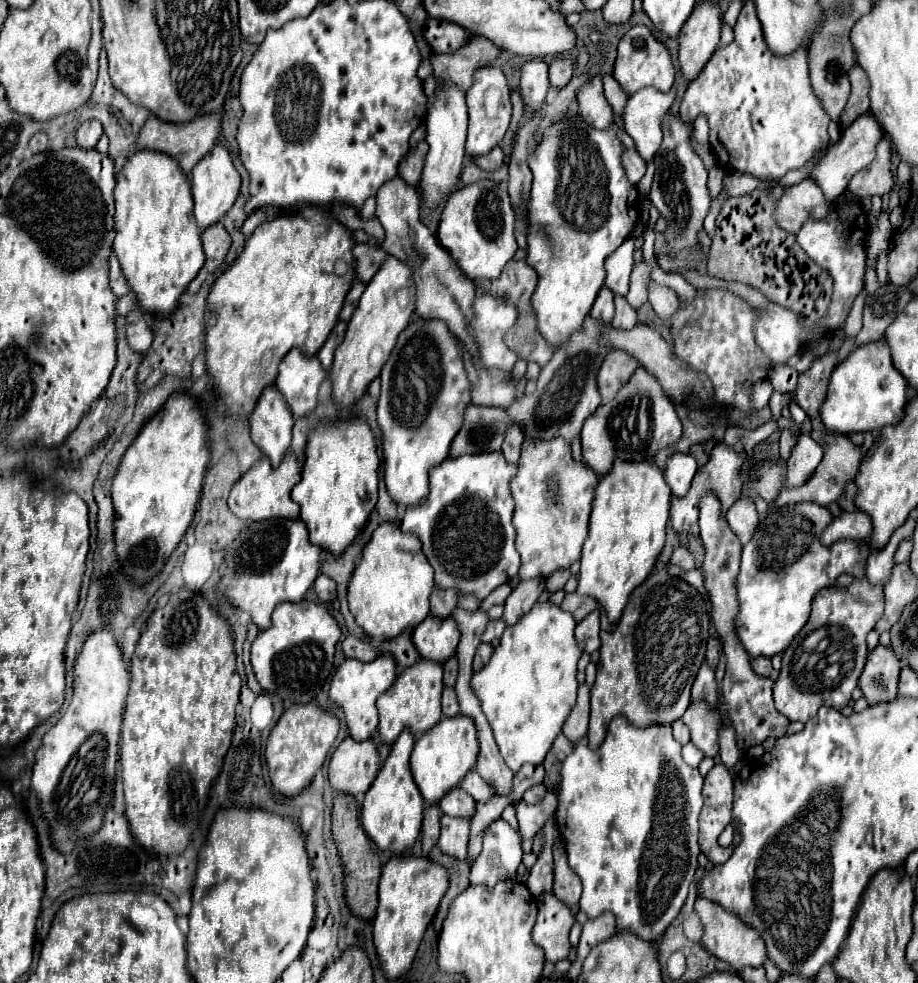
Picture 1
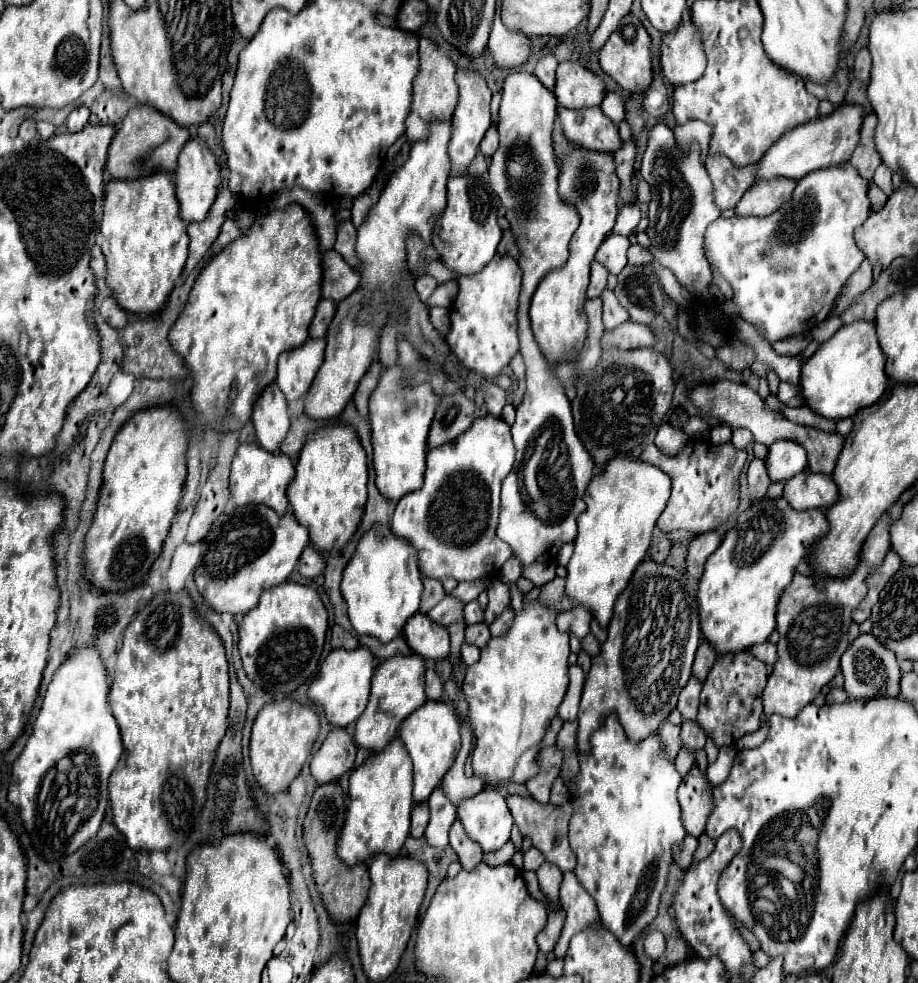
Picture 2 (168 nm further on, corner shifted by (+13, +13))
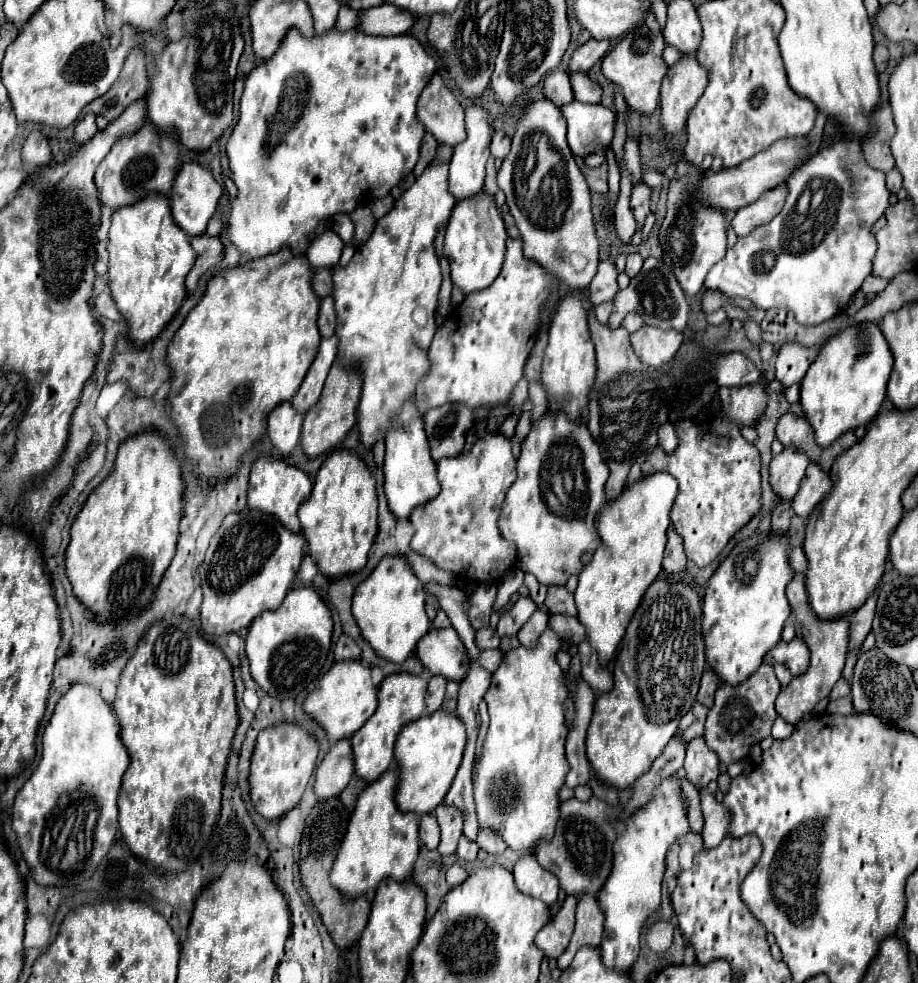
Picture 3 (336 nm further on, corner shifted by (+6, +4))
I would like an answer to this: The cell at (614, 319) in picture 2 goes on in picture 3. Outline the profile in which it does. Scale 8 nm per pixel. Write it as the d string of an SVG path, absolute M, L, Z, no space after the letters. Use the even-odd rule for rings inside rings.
M630 312L630 314L622 320L622 326L624 326L628 332L636 332L642 324L644 324L644 320L642 320L642 316L640 316L638 312Z

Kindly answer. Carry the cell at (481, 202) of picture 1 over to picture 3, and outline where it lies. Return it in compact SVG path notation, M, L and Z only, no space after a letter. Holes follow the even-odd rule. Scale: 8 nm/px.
M478 192L472 198L456 202L446 228L444 256L450 260L452 282L462 290L462 294L484 290L496 280L506 254L506 238L504 220L490 194Z

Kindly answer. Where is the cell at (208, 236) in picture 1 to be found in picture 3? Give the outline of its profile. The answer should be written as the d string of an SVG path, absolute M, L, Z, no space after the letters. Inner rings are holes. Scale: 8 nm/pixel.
M196 236L190 240L194 252L196 252L196 262L192 266L192 270L186 276L186 288L188 292L196 290L196 284L200 280L200 276L214 268L222 258L224 258L224 246L220 242L220 238L210 238L210 236Z

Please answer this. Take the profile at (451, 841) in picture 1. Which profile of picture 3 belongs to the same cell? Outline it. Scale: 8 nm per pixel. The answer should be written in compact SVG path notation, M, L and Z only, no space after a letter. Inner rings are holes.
M438 806L436 818L442 830L442 840L438 846L440 854L454 854L458 840L462 836L462 812L454 806Z

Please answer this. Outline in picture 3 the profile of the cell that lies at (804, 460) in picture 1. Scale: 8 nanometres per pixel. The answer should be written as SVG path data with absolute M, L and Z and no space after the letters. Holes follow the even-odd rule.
M784 448L778 456L772 458L770 462L770 484L772 490L782 498L782 500L792 500L798 492L798 486L804 478L806 466L810 464L808 456L804 452Z

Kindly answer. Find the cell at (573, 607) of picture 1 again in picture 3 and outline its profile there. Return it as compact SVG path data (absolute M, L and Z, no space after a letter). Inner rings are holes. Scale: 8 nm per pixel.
M548 586L546 606L550 608L550 614L568 614L568 616L578 614L574 604L574 594L570 594L566 586Z

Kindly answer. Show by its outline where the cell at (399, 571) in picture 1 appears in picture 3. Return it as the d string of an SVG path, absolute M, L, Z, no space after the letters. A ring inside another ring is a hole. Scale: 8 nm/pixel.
M386 556L376 566L376 570L356 588L352 598L352 614L362 638L378 656L390 662L404 662L408 656L412 656L418 640L430 630L424 598L426 592L422 592L422 582L408 566L406 556Z

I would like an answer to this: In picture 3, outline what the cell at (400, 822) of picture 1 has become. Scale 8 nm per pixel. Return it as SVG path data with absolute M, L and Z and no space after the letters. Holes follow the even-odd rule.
M392 768L364 788L358 796L354 814L350 818L346 836L342 840L340 852L332 864L330 882L332 886L344 894L344 898L354 900L358 896L366 896L370 890L376 890L380 880L392 878L396 882L404 882L410 878L414 862L420 852L418 842L418 816L412 812L400 812L394 800L398 784L398 772Z

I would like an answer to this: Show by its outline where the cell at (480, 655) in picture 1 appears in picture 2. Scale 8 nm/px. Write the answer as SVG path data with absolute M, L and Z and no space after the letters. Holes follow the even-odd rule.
M477 623L477 625L467 625L465 629L465 643L475 645L475 647L485 647L485 643L491 639L487 623Z

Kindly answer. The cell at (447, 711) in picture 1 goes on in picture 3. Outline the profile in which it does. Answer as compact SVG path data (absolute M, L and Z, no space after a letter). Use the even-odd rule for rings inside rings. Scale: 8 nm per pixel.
M430 676L428 688L426 688L426 710L428 714L440 710L442 700L444 700L444 690L446 690L446 678L444 676Z

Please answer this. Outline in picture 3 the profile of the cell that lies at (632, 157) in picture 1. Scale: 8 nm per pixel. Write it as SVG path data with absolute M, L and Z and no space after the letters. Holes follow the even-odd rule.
M572 102L560 108L568 122L568 146L574 156L588 156L612 142L616 112L602 104Z

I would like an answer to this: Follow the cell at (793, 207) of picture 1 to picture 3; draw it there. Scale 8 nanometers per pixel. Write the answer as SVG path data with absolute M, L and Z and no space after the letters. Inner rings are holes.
M780 184L780 186L764 192L764 196L760 196L760 200L756 200L754 204L748 204L746 208L740 208L734 216L734 220L732 220L734 232L738 236L746 236L756 226L770 222L780 212L780 208L784 206L786 194L788 194L786 184Z

